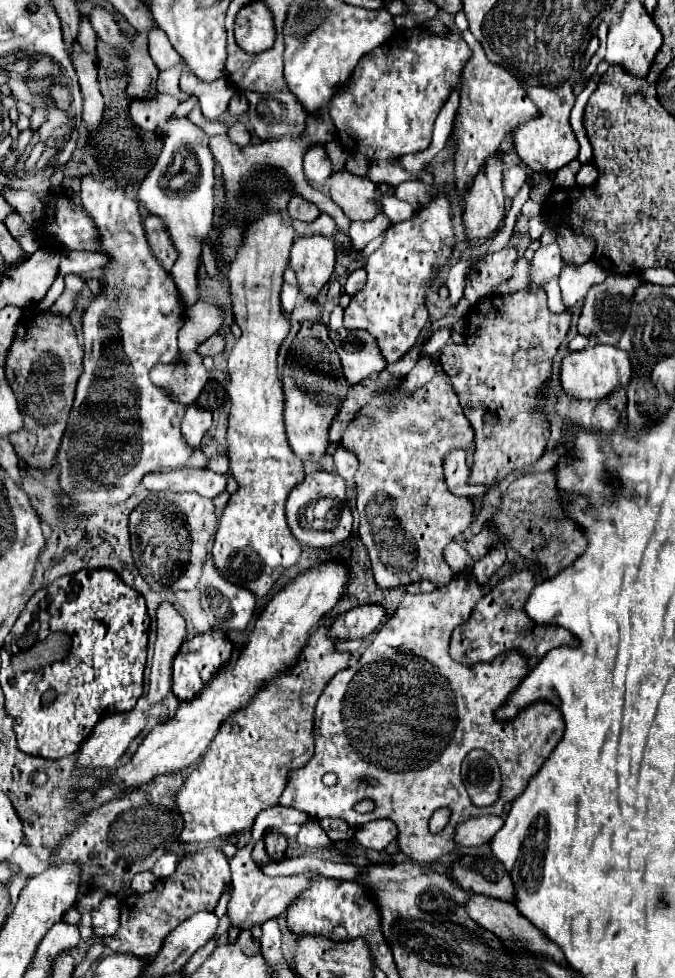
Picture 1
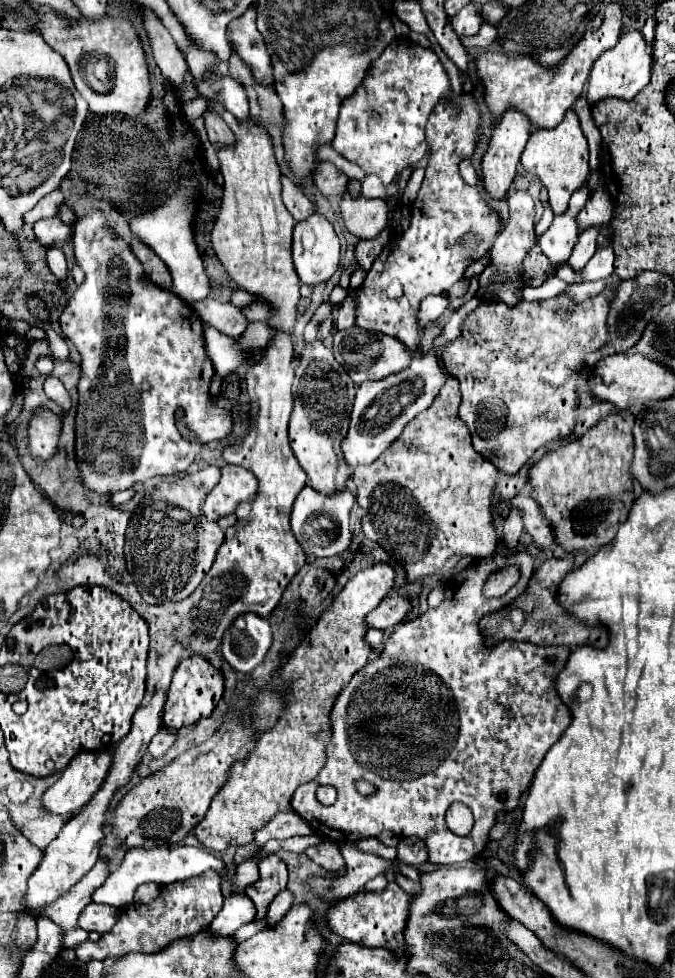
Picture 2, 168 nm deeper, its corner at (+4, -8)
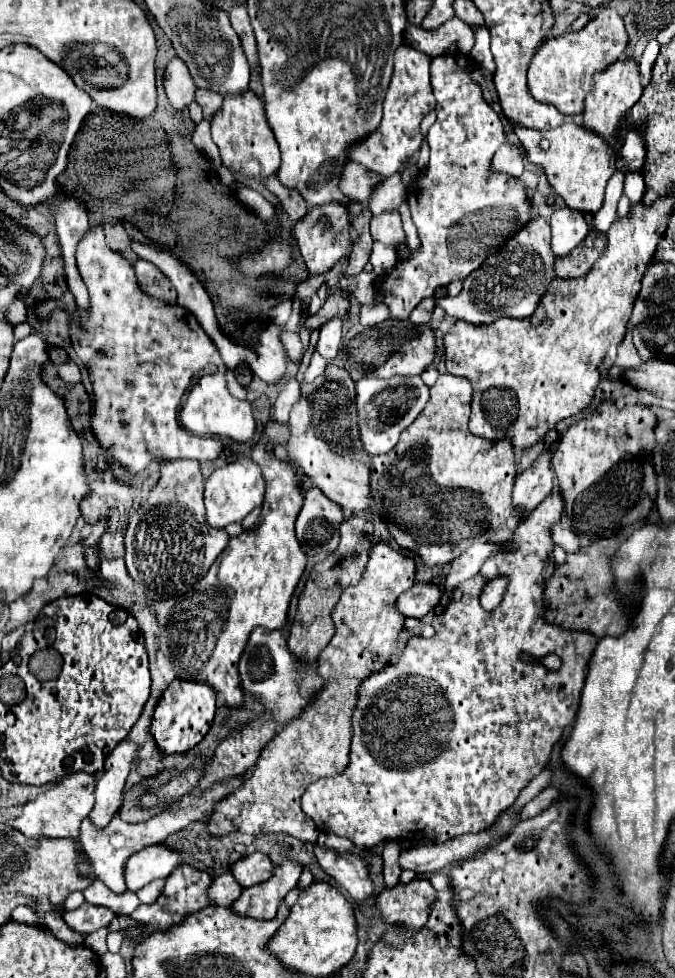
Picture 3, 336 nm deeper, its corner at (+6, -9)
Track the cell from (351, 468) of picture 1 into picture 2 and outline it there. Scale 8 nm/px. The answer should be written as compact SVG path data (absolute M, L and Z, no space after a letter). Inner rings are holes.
M426 356L422 362L416 362L416 370L410 372L396 372L390 374L382 380L368 380L358 386L356 390L356 400L352 408L352 418L350 418L350 428L342 444L342 454L344 460L348 462L350 468L356 468L360 464L372 464L404 430L404 426L420 412L424 412L436 394L440 392L442 384L446 382L446 376L438 370L436 360L428 364L426 368ZM418 370L422 370L418 374ZM402 376L408 380L408 388L402 388ZM412 376L412 380L410 380Z

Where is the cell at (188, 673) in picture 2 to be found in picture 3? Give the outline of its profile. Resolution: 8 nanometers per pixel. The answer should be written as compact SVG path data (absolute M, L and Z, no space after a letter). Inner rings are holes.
M176 679L168 685L160 703L156 705L156 711L154 711L154 717L150 723L150 733L162 753L166 753L166 755L186 753L204 739L204 735L208 733L208 729L212 725L214 711L216 711L216 693L212 691L210 685L206 685L202 681Z

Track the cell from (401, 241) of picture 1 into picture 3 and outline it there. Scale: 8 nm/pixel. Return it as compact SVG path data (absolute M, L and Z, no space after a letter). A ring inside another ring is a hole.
M440 55L432 59L432 87L436 95L436 113L438 119L428 131L430 145L430 163L422 175L408 189L408 205L414 213L414 225L418 227L418 237L422 241L422 249L412 253L410 259L400 261L388 277L380 279L380 297L390 307L392 319L408 319L410 311L438 287L446 287L450 281L462 281L474 269L478 269L490 255L494 255L514 231L520 231L532 219L532 201L526 185L500 171L492 171L492 157L498 147L506 141L502 117L484 101L482 89L474 79L470 79L470 71L476 61L470 55Z

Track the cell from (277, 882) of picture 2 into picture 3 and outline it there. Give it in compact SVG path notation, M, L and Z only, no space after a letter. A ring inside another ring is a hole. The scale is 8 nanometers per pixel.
M252 853L252 855L244 855L240 861L236 861L230 867L230 871L242 887L250 887L250 885L258 885L258 883L264 883L266 879L270 879L274 865L266 855Z

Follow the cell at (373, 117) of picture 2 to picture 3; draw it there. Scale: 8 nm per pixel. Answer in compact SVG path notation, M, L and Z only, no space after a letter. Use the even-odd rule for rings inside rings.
M408 45L398 47L394 55L394 75L384 99L384 117L378 127L370 137L354 145L350 151L350 159L358 161L366 169L390 177L396 171L402 169L402 165L420 149L422 145L422 133L420 133L420 121L424 119L426 113L430 113L436 103L432 95L432 85L430 85L430 57L426 53L420 53Z

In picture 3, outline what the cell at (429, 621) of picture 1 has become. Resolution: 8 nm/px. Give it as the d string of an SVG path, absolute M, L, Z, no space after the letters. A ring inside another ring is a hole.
M554 489L550 493L550 497L546 497L530 515L528 519L514 531L512 541L516 543L514 551L506 551L506 549L498 549L494 551L486 563L482 565L480 573L468 581L464 581L462 585L458 585L452 593L452 601L450 605L444 609L442 615L436 615L432 619L432 625L436 629L436 635L432 639L420 639L414 637L408 641L404 655L388 665L386 669L382 669L380 673L370 675L364 683L362 683L362 693L358 699L358 709L354 711L352 717L352 753L350 753L350 765L346 767L344 773L340 773L338 777L330 777L330 779L318 779L316 783L312 783L304 797L302 797L302 809L304 813L316 823L316 827L324 833L334 833L340 837L348 837L352 839L360 849L368 851L372 847L376 847L378 843L386 841L386 839L406 839L412 841L416 835L424 833L426 837L430 837L430 841L434 843L444 843L446 839L452 839L456 835L464 835L464 833L480 833L484 829L488 829L490 825L494 825L500 817L502 811L506 811L520 795L520 791L546 767L550 753L554 749L554 745L560 741L564 727L568 727L578 711L578 703L580 703L580 691L584 687L584 679L586 679L586 667L590 663L590 655L594 653L594 647L598 645L598 637L590 635L588 631L572 631L572 629L564 629L560 625L548 623L544 619L548 605L544 603L544 591L546 591L546 581L554 575L554 559L552 559L552 551L554 551L554 541L550 539L550 527L554 523L558 523L562 519L562 495L558 495L558 489ZM496 577L508 577L508 587L506 593L502 597L502 603L494 609L494 611L484 611L480 605L480 593L482 589L488 585L488 581L496 579ZM526 651L536 659L542 659L550 653L558 655L562 659L562 667L558 671L550 671L546 669L542 663L536 665L528 665L524 661L520 661L520 653Z

